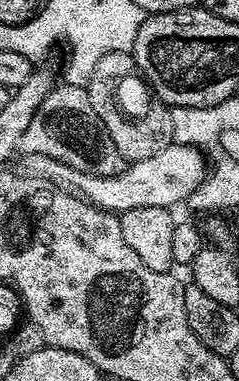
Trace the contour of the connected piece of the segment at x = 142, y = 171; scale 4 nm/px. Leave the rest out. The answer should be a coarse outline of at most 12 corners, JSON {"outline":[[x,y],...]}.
{"outline":[[174,141],[116,175],[26,156],[48,179],[103,211],[175,209],[209,174],[197,147]]}

